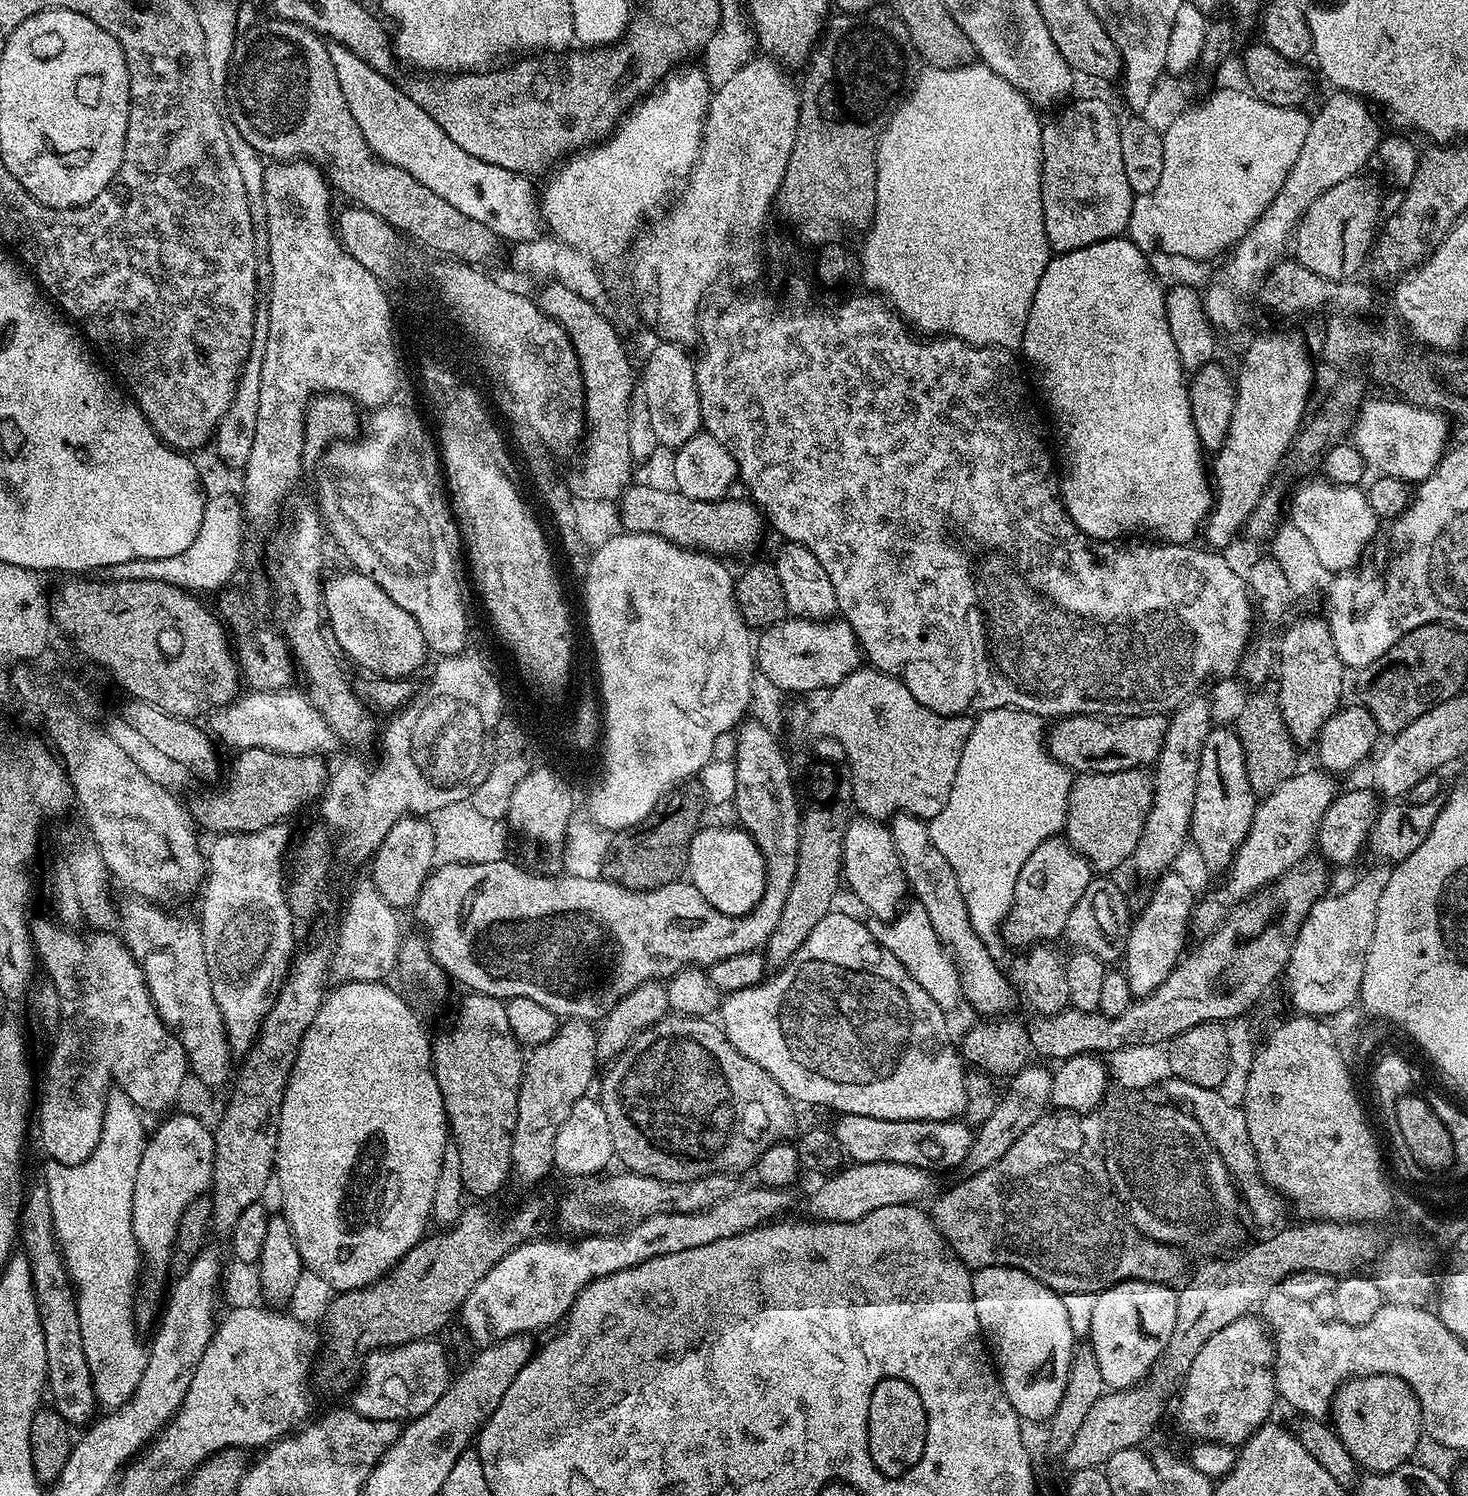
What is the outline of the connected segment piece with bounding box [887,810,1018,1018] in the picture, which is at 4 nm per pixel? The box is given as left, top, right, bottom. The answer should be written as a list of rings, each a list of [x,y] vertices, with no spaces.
[[[901,810],[891,817],[887,830],[894,842],[894,850],[898,850],[900,865],[904,877],[908,880],[911,895],[916,895],[915,903],[922,910],[926,910],[932,933],[948,949],[956,963],[956,969],[960,971],[960,991],[963,999],[969,1000],[973,1010],[981,1012],[981,1017],[999,1017],[1003,1008],[1011,1006],[1015,996],[1017,999],[1017,989],[1013,981],[1011,984],[1004,977],[1003,970],[996,965],[996,960],[992,957],[993,949],[985,944],[984,939],[974,930],[970,914],[966,910],[966,898],[962,898],[962,890],[958,886],[958,878],[950,862],[946,862],[946,858],[942,858],[942,853],[938,851],[938,846],[934,846],[927,823],[919,816],[912,816]]]

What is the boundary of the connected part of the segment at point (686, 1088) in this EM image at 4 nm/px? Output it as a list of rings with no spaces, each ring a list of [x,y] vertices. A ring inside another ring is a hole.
[[[669,1014],[661,1018],[656,1024],[642,1030],[632,1039],[623,1052],[603,1069],[598,1080],[600,1092],[598,1099],[602,1110],[606,1110],[606,1122],[610,1122],[610,1138],[612,1139],[612,1151],[617,1161],[624,1163],[627,1171],[634,1172],[638,1176],[649,1176],[655,1180],[665,1180],[667,1184],[684,1184],[688,1180],[697,1180],[703,1176],[709,1176],[715,1172],[727,1172],[729,1174],[741,1174],[755,1165],[756,1159],[770,1146],[787,1141],[792,1132],[792,1108],[794,1101],[758,1066],[758,1062],[750,1062],[746,1054],[742,1054],[728,1041],[728,1036],[719,1023],[703,1016],[685,1016]]]

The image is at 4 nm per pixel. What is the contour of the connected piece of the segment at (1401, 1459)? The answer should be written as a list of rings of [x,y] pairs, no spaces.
[[[1354,1376],[1344,1381],[1332,1398],[1330,1420],[1357,1465],[1369,1472],[1389,1472],[1409,1463],[1422,1439],[1418,1398],[1400,1376]]]

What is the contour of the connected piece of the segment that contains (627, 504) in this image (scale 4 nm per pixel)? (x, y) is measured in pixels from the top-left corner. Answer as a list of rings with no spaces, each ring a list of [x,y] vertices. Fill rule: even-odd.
[[[633,483],[618,501],[620,527],[624,532],[649,532],[655,536],[666,538],[672,544],[680,544],[684,548],[691,548],[697,552],[706,552],[717,558],[729,558],[739,552],[748,552],[760,540],[764,528],[766,532],[766,517],[751,499],[732,500],[695,500],[686,498],[675,490],[667,492],[664,488],[651,488],[648,484]]]

